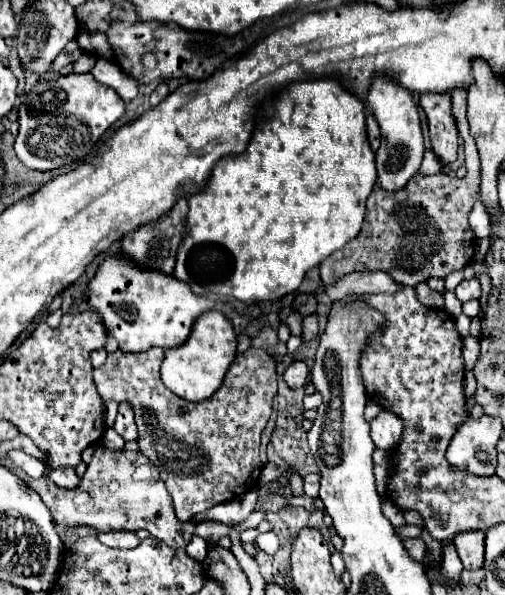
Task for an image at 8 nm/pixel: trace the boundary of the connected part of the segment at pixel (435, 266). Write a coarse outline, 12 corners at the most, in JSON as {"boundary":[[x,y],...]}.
{"boundary":[[451,90],[465,178],[375,186],[361,232],[319,264],[323,284],[383,270],[401,286],[473,260],[481,170],[467,96]]}

